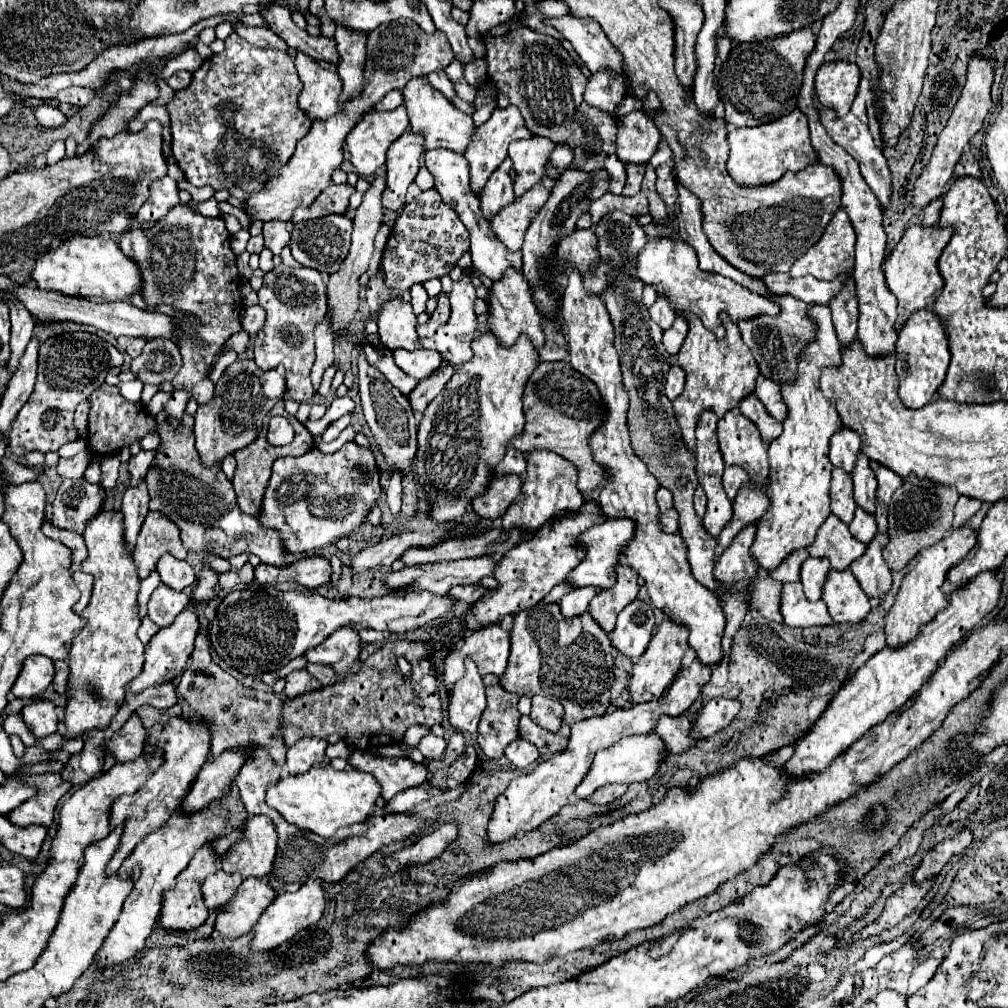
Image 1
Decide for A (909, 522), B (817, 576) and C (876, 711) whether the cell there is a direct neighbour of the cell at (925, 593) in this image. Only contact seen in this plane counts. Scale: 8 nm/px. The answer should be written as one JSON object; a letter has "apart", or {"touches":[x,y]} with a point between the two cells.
{"A":{"touches":[935,542]},"B":"apart","C":{"touches":[920,625]}}

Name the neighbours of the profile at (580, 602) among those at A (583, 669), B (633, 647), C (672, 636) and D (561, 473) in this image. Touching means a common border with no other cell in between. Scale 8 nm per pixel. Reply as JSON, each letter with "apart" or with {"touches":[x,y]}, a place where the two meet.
{"A":{"touches":[567,616]},"B":"apart","C":"apart","D":"apart"}

